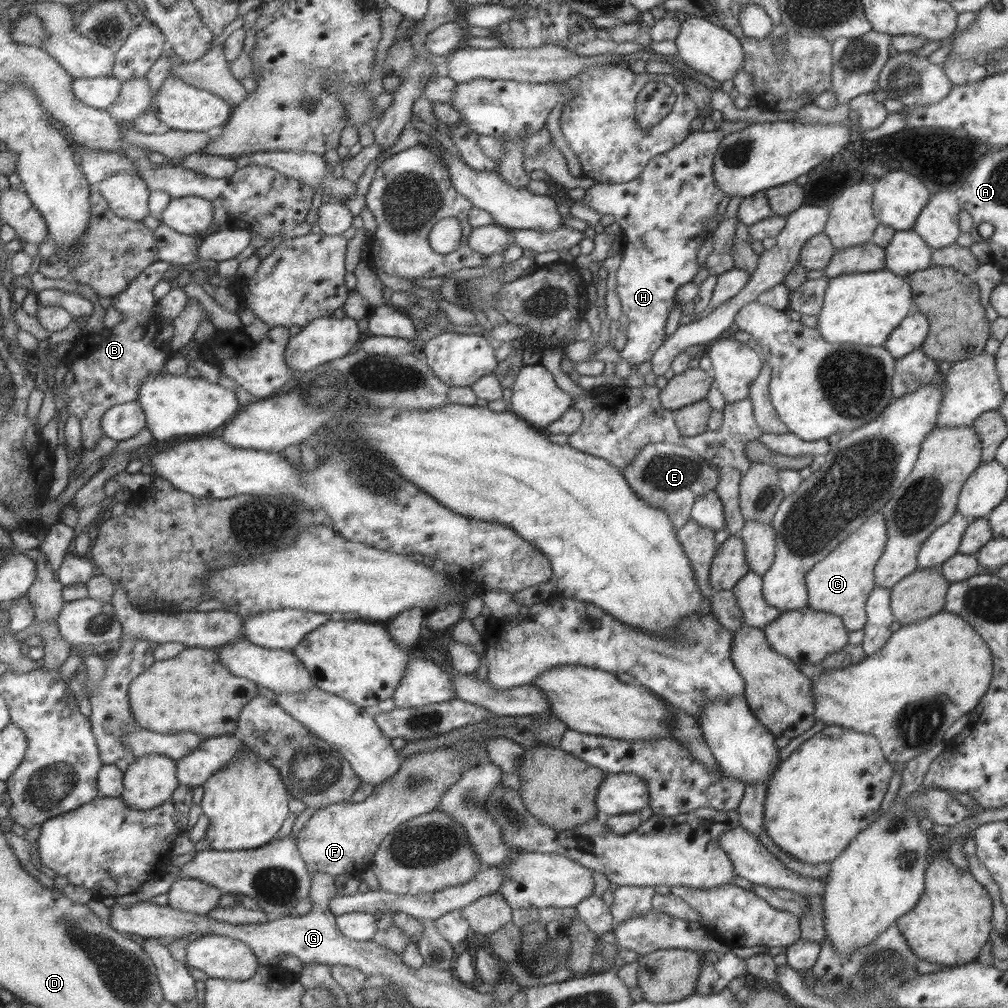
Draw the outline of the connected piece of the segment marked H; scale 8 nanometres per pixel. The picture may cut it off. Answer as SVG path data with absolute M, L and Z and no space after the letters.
M713 129L711 131L693 131L684 141L673 149L657 154L649 159L636 179L629 182L608 183L590 182L585 187L585 194L578 203L595 210L599 215L611 214L615 224L625 236L625 245L621 250L622 257L616 271L615 293L619 297L621 312L629 321L626 343L618 353L619 358L629 364L649 361L654 350L666 337L663 333L667 314L674 306L673 296L677 287L691 281L703 264L697 263L695 254L699 244L708 236L703 221L721 214L730 197L723 194L714 184L712 177L714 155L723 140L725 133Z

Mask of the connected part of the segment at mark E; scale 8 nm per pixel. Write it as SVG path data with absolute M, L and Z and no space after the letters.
M670 442L646 444L621 471L635 497L653 509L663 511L675 531L690 520L689 511L697 497L714 491L720 473L689 448Z

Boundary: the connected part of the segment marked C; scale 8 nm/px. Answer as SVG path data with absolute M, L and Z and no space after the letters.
M881 512L871 514L829 555L815 563L804 576L808 594L807 607L812 610L836 615L843 627L850 631L863 629L866 622L864 604L869 593L874 589L874 564L881 557L886 546L885 520Z

